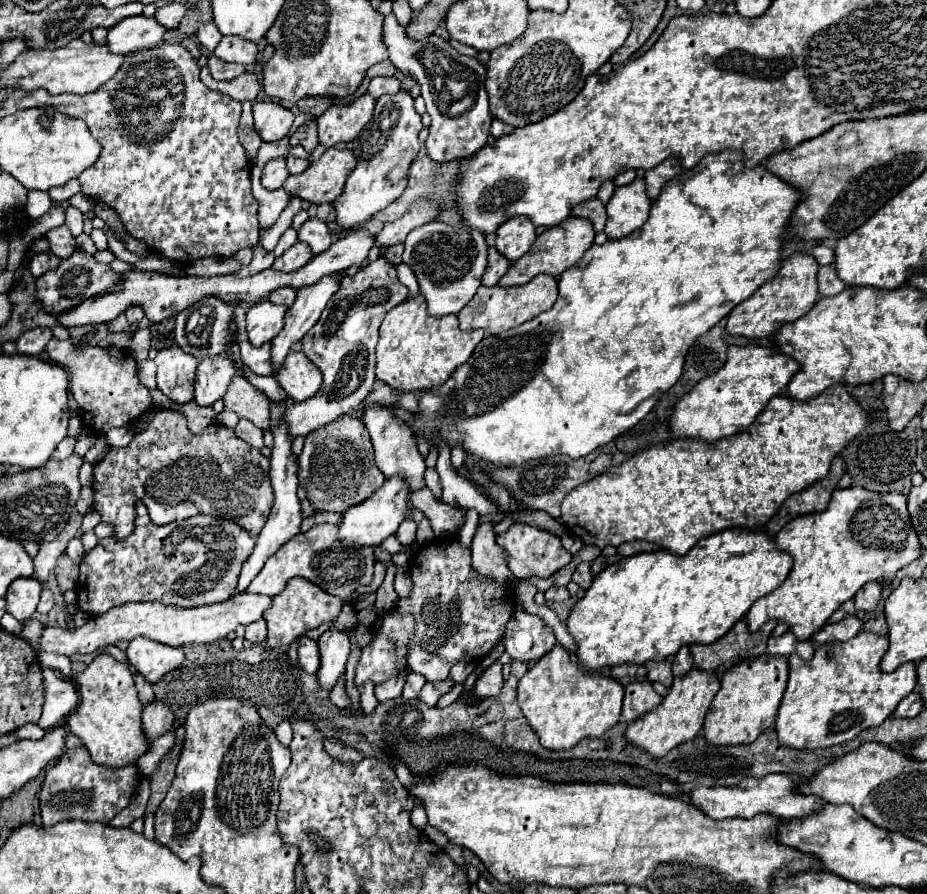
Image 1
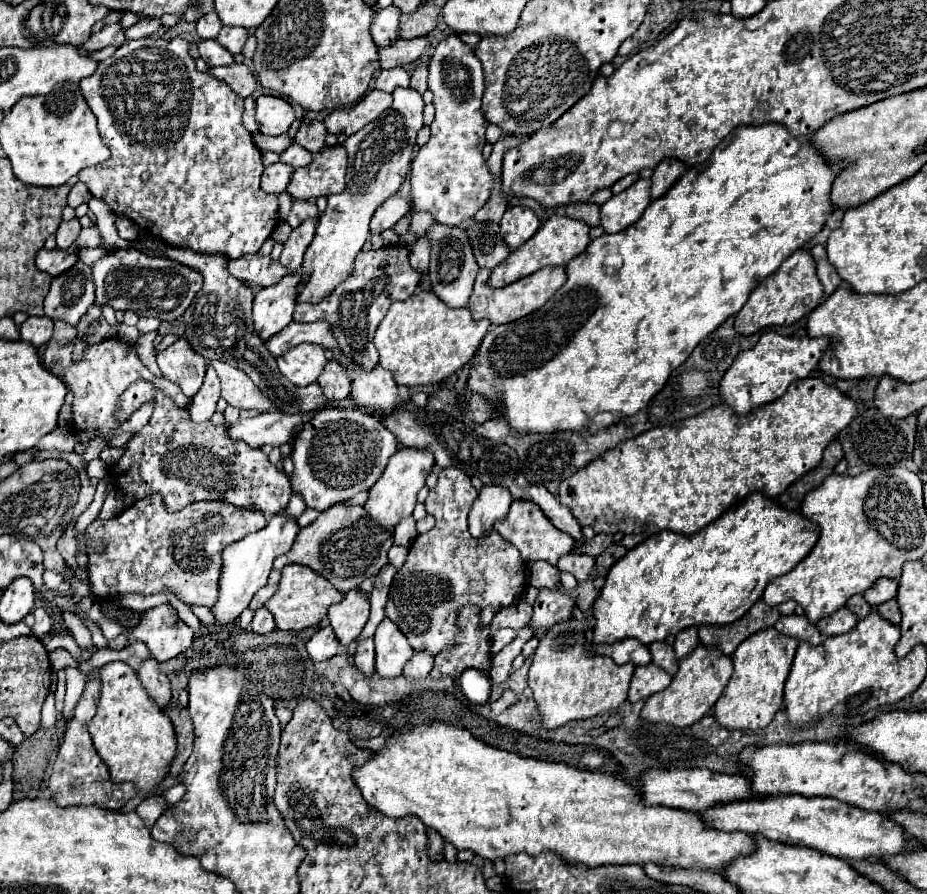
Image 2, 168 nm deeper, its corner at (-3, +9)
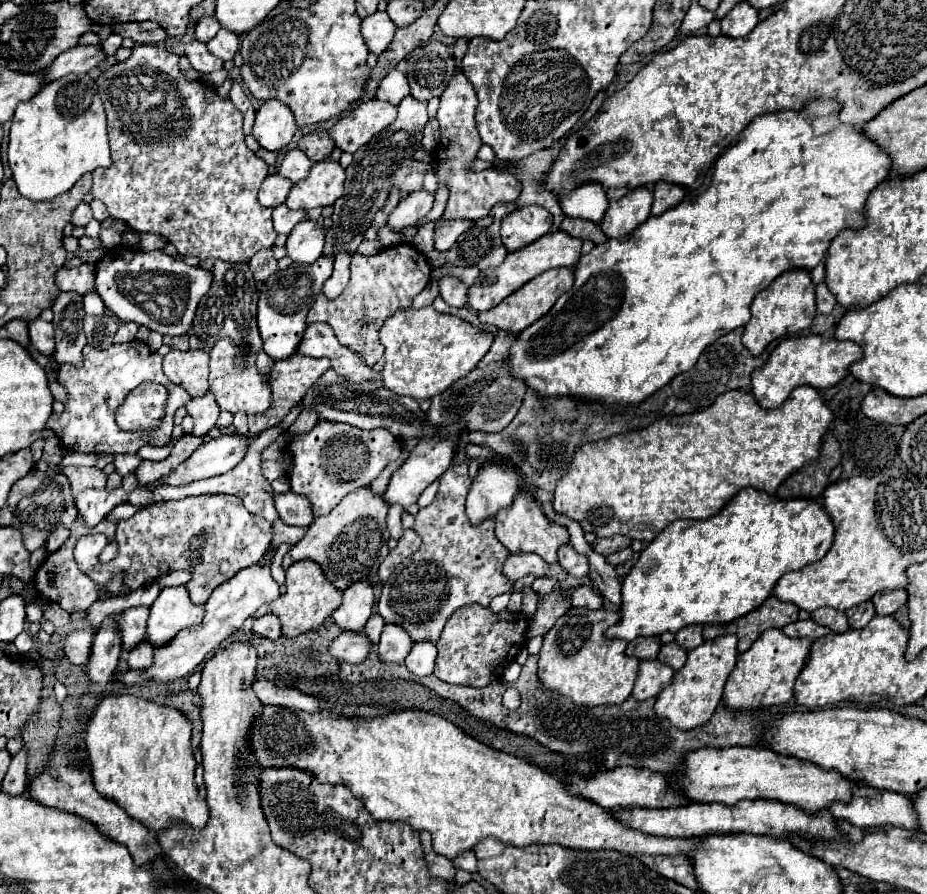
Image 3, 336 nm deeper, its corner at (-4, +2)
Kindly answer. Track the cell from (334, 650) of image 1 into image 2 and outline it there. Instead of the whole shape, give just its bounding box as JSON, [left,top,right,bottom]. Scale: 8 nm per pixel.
[329,588,369,648]

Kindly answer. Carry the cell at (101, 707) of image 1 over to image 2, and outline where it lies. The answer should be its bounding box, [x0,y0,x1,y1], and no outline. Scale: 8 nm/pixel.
[87,662,175,796]

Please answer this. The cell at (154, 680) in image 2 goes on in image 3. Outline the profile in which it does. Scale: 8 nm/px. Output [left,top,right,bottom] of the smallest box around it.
[128,639,154,671]

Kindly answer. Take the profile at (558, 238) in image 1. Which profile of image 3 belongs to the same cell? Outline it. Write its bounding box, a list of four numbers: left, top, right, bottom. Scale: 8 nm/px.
[468,231,582,313]

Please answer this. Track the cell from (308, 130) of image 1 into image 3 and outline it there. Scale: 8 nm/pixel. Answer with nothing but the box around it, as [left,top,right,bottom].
[298,131,334,161]

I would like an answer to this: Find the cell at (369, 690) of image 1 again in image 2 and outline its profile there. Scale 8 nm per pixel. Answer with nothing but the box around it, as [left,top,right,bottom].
[355,638,375,674]

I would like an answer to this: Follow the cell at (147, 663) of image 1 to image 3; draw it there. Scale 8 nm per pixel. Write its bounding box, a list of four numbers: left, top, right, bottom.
[146,585,204,647]

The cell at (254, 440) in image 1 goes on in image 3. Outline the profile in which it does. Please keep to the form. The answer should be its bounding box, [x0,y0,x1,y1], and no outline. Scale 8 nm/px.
[248,355,330,435]

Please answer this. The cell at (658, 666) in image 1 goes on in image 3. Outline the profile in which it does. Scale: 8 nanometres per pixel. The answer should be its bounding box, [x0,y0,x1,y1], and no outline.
[658,643,688,671]

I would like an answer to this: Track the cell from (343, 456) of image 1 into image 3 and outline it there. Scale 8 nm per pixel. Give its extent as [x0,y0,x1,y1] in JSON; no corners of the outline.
[288,421,400,515]

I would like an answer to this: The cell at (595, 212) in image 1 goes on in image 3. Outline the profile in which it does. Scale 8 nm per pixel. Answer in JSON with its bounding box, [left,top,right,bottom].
[560,217,608,245]

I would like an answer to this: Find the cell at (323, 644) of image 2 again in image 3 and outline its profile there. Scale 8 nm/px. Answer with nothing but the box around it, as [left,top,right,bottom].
[328,633,370,663]

